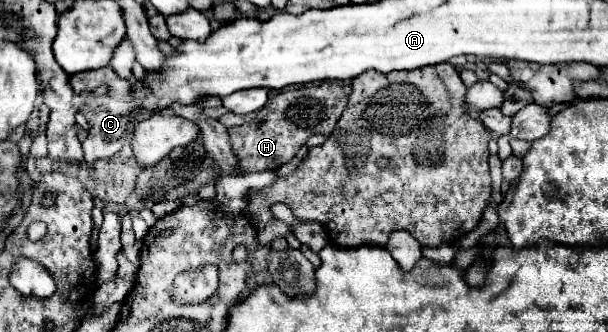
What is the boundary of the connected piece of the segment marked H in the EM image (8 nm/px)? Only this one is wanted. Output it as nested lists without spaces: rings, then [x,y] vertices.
[[[308,83],[298,89],[278,93],[256,113],[252,123],[228,129],[234,153],[240,159],[240,169],[244,173],[252,173],[286,165],[298,149],[306,145],[308,137],[316,133],[330,135],[346,105],[348,97],[338,83]]]

